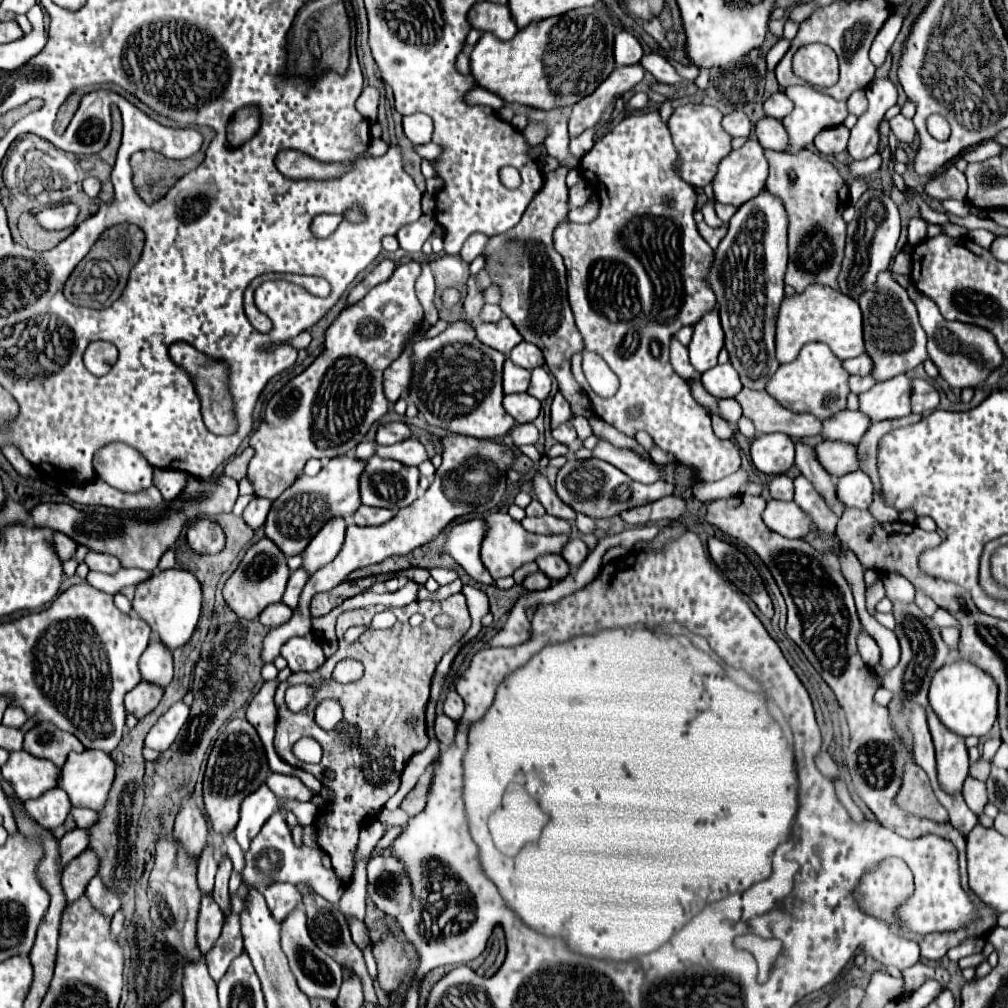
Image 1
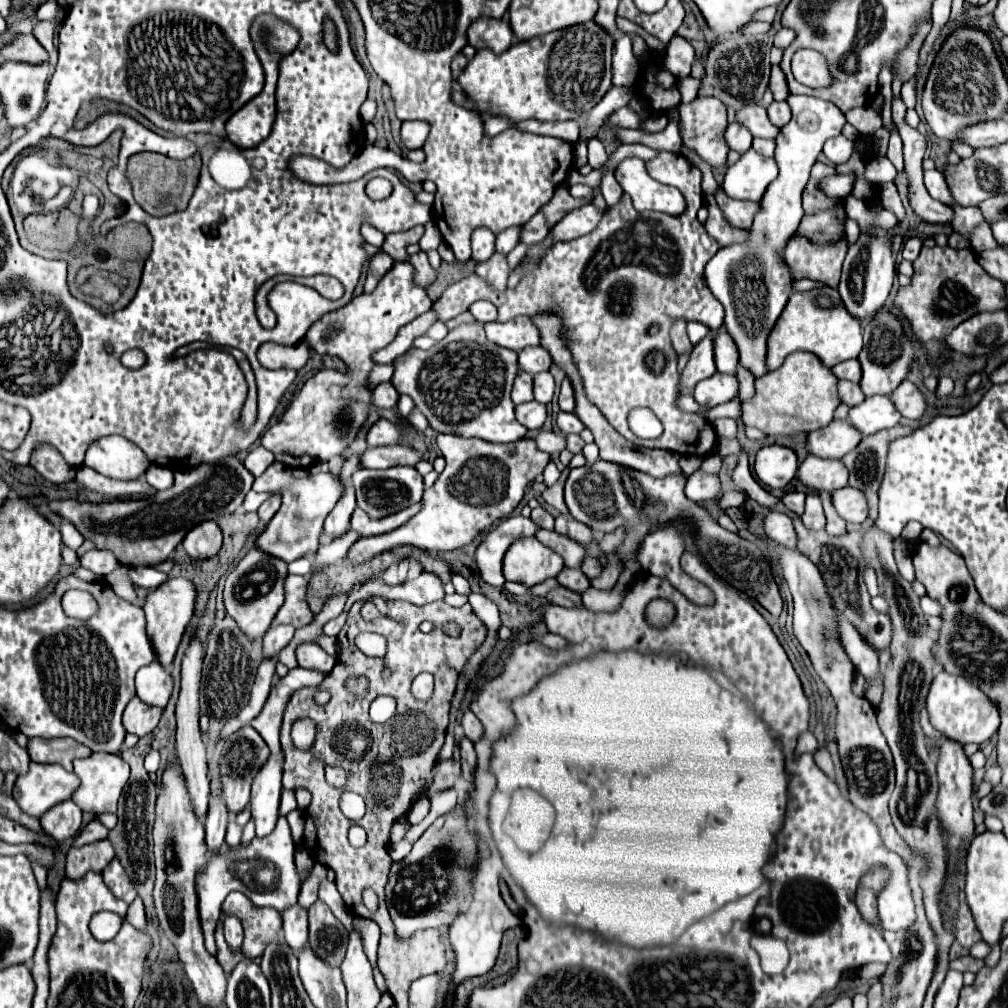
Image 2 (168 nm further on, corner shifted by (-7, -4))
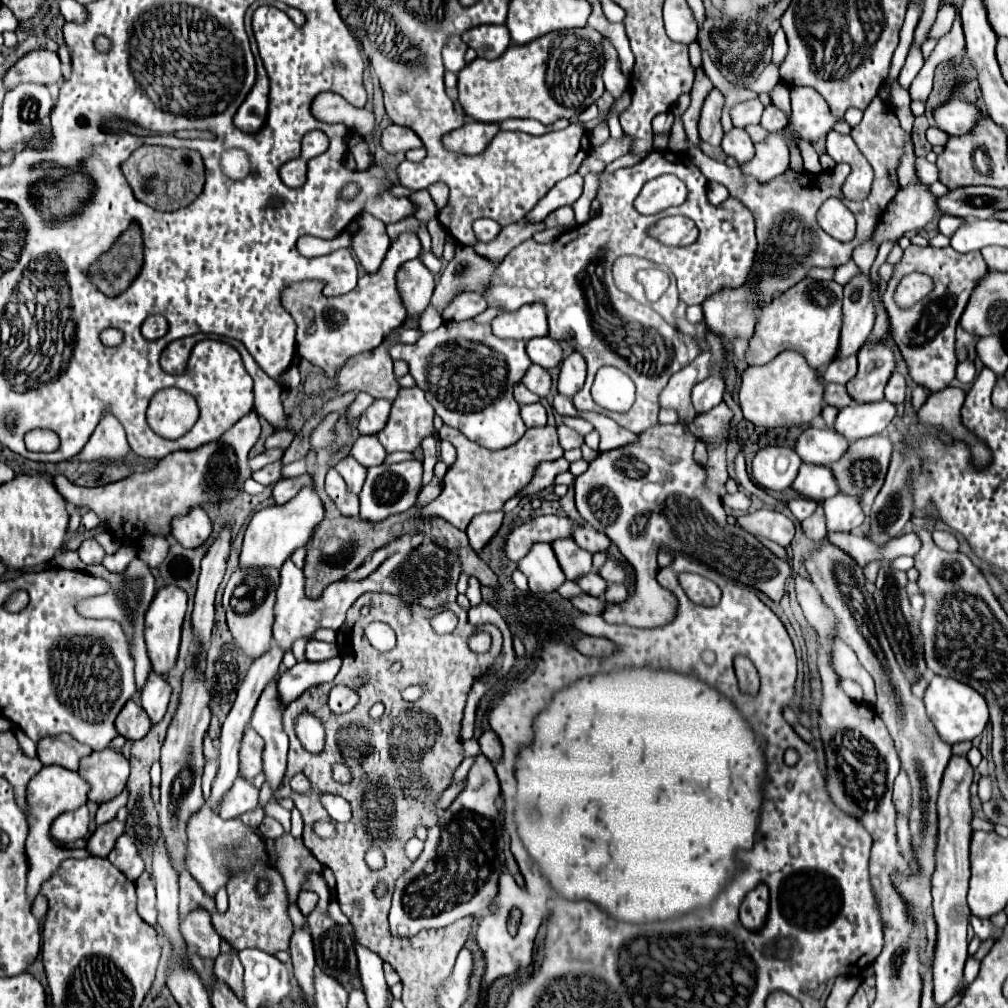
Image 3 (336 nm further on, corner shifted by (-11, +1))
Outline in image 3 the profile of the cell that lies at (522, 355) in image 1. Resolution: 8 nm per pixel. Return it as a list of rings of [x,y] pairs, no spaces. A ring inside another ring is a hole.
[[[537,337],[527,341],[527,355],[531,357],[533,363],[545,369],[553,369],[561,361],[561,345],[559,341],[549,337]]]

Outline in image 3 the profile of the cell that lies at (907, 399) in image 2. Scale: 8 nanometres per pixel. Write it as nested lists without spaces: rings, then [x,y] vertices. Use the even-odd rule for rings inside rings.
[[[893,373],[887,387],[885,387],[885,399],[895,403],[895,405],[903,405],[905,403],[905,391],[907,391],[907,383],[905,377],[901,373]]]

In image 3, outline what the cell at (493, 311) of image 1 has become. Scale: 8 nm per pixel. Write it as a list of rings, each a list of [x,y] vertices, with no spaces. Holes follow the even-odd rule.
[[[463,293],[463,295],[455,297],[451,301],[451,305],[447,305],[447,309],[443,311],[443,319],[465,321],[465,319],[477,317],[485,309],[487,309],[487,301],[483,299],[481,293]]]

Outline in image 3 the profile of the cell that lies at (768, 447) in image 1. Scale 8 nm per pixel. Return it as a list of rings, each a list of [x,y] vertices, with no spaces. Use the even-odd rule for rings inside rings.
[[[769,445],[757,451],[751,463],[751,477],[765,491],[783,491],[795,481],[799,467],[801,459],[791,447]]]

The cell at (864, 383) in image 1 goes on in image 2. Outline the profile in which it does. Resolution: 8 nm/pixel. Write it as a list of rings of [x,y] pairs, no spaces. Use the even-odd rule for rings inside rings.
[[[839,380],[839,400],[847,406],[857,406],[865,400],[861,388],[857,384],[851,384],[851,382],[843,382]]]

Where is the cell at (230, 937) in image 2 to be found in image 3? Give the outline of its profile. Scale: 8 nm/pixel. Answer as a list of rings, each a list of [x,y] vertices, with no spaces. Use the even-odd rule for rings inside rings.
[[[235,947],[231,953],[221,953],[215,959],[215,975],[225,981],[239,999],[243,999],[243,965],[239,963],[239,951]]]

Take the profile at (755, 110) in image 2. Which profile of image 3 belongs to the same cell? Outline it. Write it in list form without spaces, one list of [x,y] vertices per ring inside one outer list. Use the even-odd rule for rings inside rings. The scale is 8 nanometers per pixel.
[[[751,99],[751,101],[743,101],[737,103],[731,109],[731,119],[735,127],[747,127],[747,125],[757,125],[763,113],[763,103],[759,99]]]

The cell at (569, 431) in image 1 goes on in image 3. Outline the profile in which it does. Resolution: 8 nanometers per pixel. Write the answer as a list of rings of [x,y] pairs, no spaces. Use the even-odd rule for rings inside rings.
[[[555,395],[555,399],[553,399],[553,409],[555,409],[559,415],[563,415],[563,417],[575,417],[575,415],[577,415],[577,409],[575,409],[573,401],[567,399],[567,397],[563,397],[563,395]]]

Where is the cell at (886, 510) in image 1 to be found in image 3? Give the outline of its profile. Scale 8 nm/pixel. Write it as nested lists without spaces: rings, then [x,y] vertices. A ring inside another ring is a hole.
[[[873,435],[873,437],[857,439],[855,443],[851,443],[849,449],[847,449],[847,453],[835,465],[831,465],[833,475],[835,475],[837,483],[839,483],[839,489],[843,493],[849,493],[849,495],[859,497],[859,501],[863,505],[863,511],[867,515],[871,511],[873,499],[877,497],[879,489],[883,487],[891,453],[893,453],[893,441],[887,435]]]

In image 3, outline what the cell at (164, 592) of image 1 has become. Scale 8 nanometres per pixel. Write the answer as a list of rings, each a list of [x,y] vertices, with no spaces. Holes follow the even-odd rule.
[[[161,587],[147,613],[145,613],[145,643],[147,643],[147,653],[151,659],[151,665],[157,673],[165,675],[177,661],[177,651],[179,651],[179,641],[181,641],[181,625],[183,617],[187,611],[187,593],[181,587]]]

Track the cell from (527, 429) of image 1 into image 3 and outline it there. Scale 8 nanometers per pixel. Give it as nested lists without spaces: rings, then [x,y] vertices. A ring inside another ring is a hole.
[[[559,425],[557,427],[557,435],[559,435],[559,445],[563,449],[573,449],[573,447],[581,447],[583,445],[583,437],[577,431],[569,429],[567,425]]]

